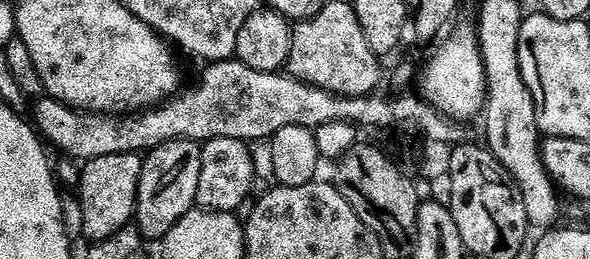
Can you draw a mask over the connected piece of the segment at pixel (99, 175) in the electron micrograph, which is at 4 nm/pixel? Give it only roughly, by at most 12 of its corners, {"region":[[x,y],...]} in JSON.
{"region":[[141,155],[80,168],[81,227],[103,241],[134,222]]}

